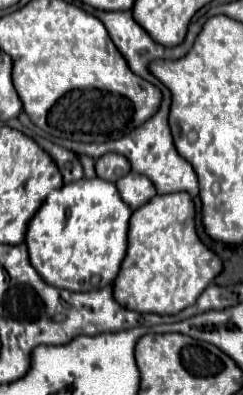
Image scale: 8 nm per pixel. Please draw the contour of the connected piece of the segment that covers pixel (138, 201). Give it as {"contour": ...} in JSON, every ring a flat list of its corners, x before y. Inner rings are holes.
{"contour":[[125,175,115,185,121,193,121,199,129,203,129,207,133,209,139,209,145,201,157,195,157,189,153,187,153,183,149,183,149,179,145,179,143,175]]}

